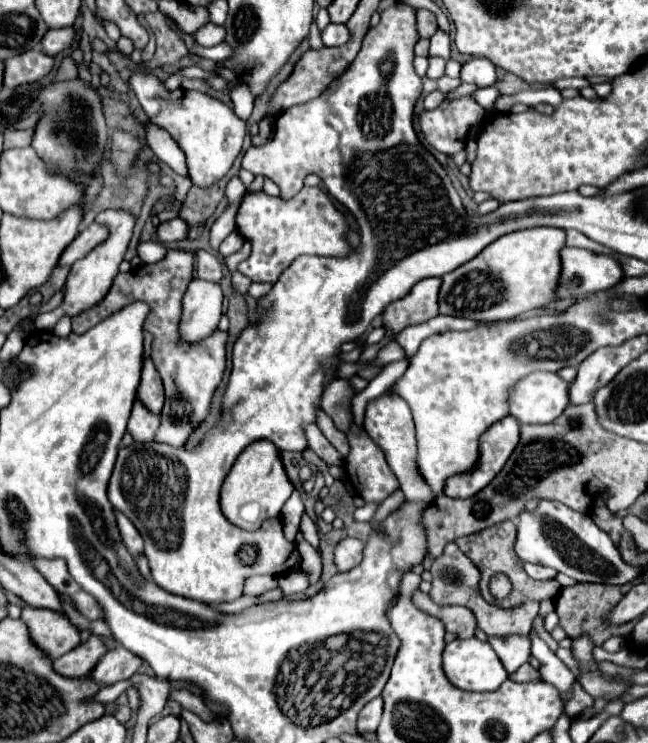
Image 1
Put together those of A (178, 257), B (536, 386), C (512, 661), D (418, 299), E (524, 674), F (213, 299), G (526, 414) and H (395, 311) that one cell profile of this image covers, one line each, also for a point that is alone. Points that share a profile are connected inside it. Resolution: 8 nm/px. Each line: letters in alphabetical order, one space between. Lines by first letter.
A
B G
C
D H
E
F

